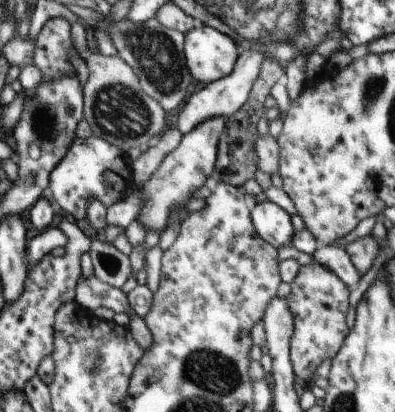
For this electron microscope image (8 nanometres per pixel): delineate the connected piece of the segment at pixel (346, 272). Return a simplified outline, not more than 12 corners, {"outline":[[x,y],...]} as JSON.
{"outline":[[317,247],[313,260],[333,271],[350,290],[360,283],[350,254]]}

